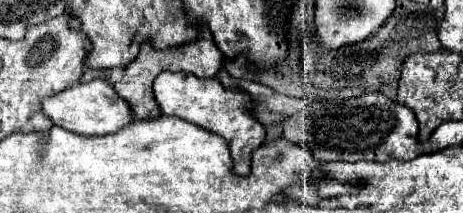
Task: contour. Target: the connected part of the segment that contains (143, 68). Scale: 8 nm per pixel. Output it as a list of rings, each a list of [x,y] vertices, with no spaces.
[[[201,25],[201,31],[199,31],[199,37],[191,43],[185,43],[181,47],[167,47],[167,49],[153,49],[151,41],[145,41],[141,45],[141,53],[137,55],[135,61],[129,63],[129,67],[125,69],[125,77],[123,81],[115,83],[115,91],[119,97],[123,97],[131,109],[133,109],[133,115],[137,119],[147,119],[153,115],[153,111],[157,109],[157,101],[153,97],[153,81],[155,77],[161,73],[161,71],[181,71],[181,73],[193,73],[201,79],[205,77],[215,77],[219,73],[219,69],[223,67],[223,53],[217,49],[209,29],[205,25]]]

